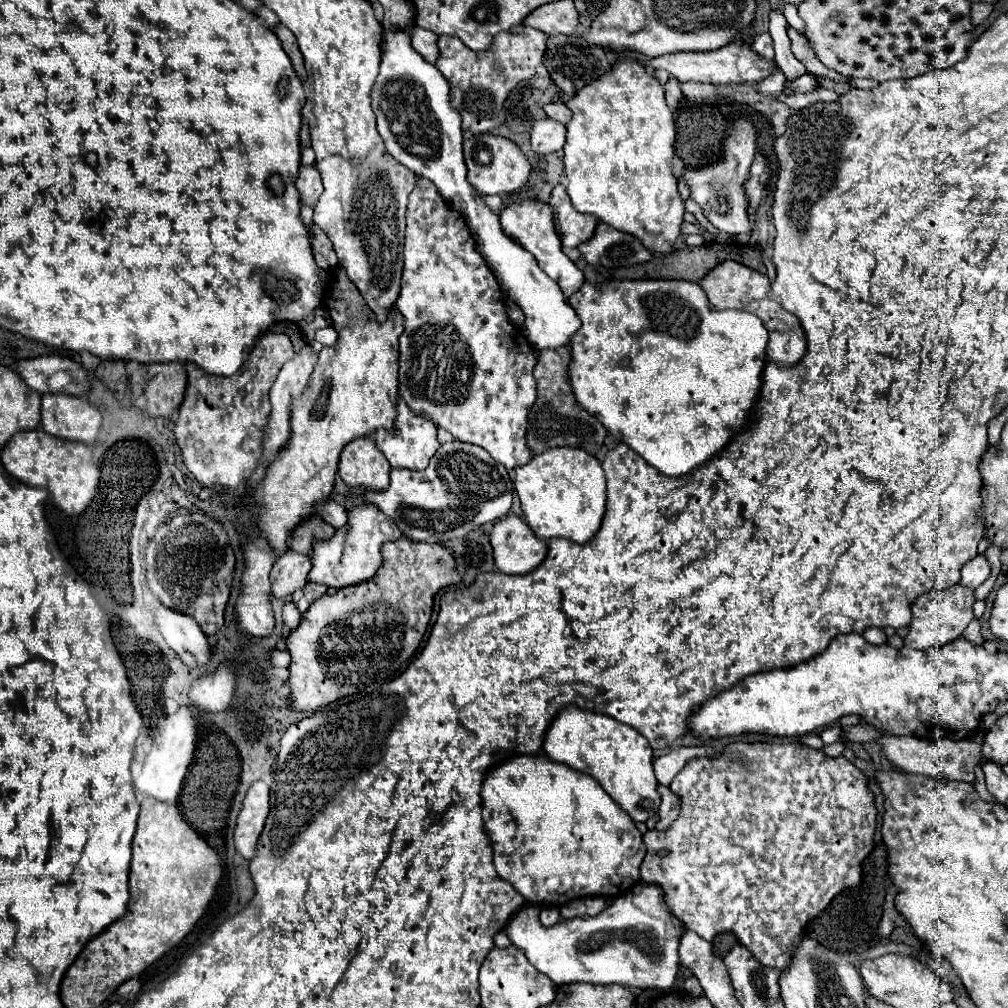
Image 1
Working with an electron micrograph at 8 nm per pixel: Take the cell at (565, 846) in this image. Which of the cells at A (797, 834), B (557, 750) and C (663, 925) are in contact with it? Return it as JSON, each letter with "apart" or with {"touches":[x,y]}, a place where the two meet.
{"A":{"touches":[644,857]},"B":{"touches":[594,780]},"C":{"touches":[533,904]}}

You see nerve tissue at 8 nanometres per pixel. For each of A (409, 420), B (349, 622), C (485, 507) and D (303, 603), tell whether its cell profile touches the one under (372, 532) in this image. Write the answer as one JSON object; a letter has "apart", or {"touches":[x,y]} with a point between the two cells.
{"A":"apart","B":{"touches":[378,569]},"C":{"touches":[386,516]},"D":{"touches":[320,583]}}

